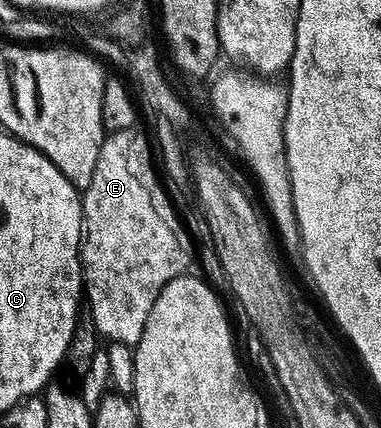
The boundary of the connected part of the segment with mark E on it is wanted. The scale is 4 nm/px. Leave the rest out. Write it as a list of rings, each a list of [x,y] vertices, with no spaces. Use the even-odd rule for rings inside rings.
[[[135,126],[112,132],[103,139],[92,182],[81,193],[84,239],[80,255],[84,296],[88,304],[90,300],[88,314],[94,319],[99,337],[131,346],[140,342],[144,322],[148,322],[148,314],[152,314],[152,302],[159,290],[172,278],[183,275],[190,264],[189,258],[182,256],[179,265],[154,268],[158,260],[162,264],[169,262],[174,232],[154,205],[153,192],[159,173],[155,157],[154,160],[150,157],[151,137],[146,137],[140,129]],[[121,244],[134,244],[130,248],[130,260],[142,268],[114,268],[114,248]]]

